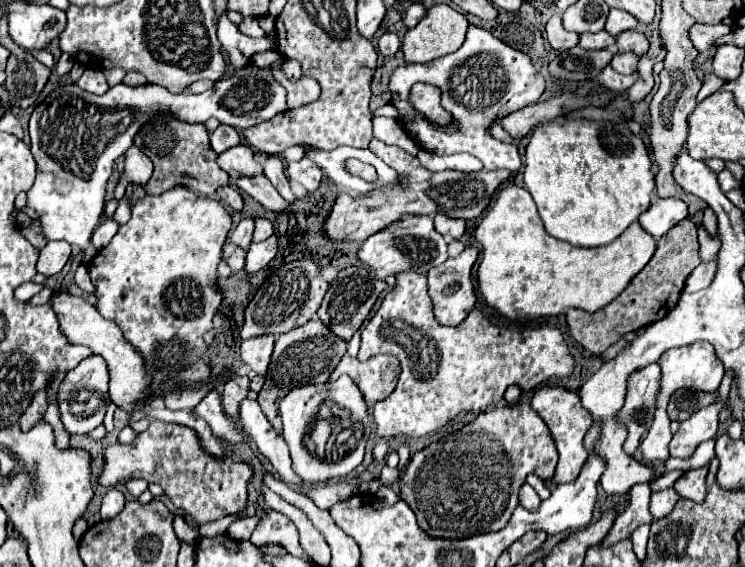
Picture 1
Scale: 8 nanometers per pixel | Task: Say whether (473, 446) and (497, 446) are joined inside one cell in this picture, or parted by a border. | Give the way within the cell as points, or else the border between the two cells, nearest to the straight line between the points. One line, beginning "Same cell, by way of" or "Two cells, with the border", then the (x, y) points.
Same cell, by way of (485, 442)

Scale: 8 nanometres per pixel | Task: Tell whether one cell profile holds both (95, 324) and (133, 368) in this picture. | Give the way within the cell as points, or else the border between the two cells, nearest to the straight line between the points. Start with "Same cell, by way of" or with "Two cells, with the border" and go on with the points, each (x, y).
Same cell, by way of (114, 357)

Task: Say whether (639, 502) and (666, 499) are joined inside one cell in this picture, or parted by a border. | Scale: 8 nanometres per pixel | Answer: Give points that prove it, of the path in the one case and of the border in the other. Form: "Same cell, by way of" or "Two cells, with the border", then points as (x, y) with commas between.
Two cells, with the border (652, 491), (652, 496), (650, 497), (650, 509), (656, 519)

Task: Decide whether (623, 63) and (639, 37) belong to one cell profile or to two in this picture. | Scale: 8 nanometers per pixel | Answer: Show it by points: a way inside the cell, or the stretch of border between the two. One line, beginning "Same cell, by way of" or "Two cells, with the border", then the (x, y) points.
Two cells, with the border (615, 52), (632, 52), (633, 54), (636, 54), (639, 57)

